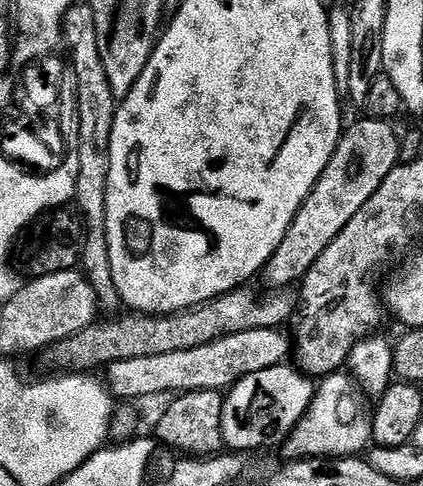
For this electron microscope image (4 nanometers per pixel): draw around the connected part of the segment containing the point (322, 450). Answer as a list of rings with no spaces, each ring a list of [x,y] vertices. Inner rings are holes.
[[[350,374],[329,375],[320,383],[323,384],[320,387],[318,384],[306,413],[282,444],[288,460],[346,459],[358,456],[363,450],[366,452],[371,443],[371,420],[359,404],[357,384]]]

